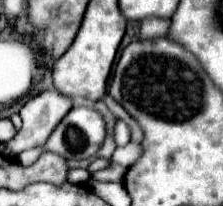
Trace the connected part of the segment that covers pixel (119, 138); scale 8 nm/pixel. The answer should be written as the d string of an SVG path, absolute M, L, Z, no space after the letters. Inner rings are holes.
M117 120L115 124L115 132L113 132L113 140L117 146L125 146L129 142L129 128L123 120Z

